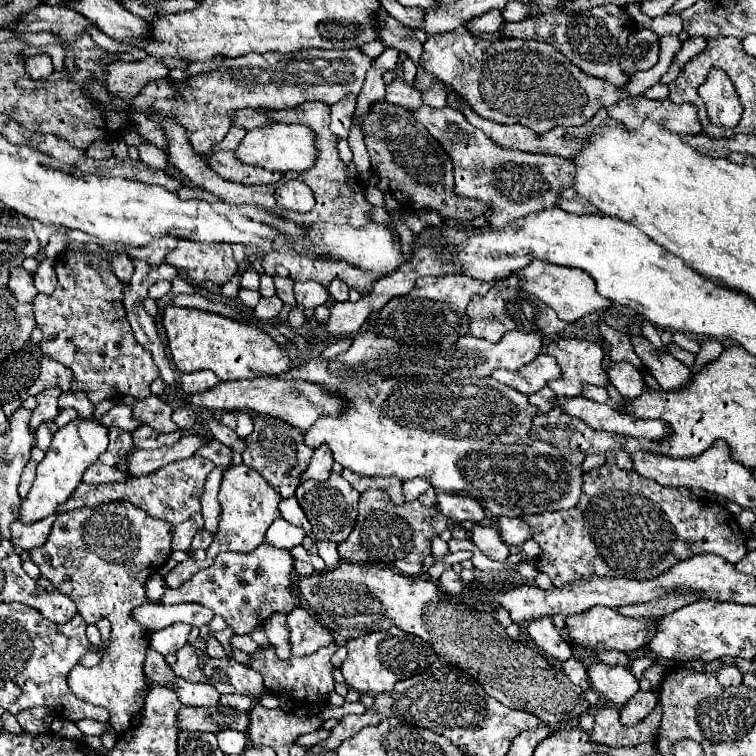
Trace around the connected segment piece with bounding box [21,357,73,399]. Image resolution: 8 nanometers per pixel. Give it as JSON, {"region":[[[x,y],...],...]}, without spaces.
{"region":[[[41,359],[39,365],[39,377],[35,379],[35,383],[21,395],[21,399],[27,399],[29,395],[37,395],[47,387],[61,387],[63,391],[69,391],[73,383],[73,373],[63,365],[57,363],[53,359]]]}

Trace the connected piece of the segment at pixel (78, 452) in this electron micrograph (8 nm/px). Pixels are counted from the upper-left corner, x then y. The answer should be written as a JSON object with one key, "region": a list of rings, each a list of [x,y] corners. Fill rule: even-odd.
{"region":[[[77,419],[77,421],[71,421],[65,427],[61,427],[55,433],[45,459],[37,465],[37,479],[35,479],[27,499],[23,499],[23,503],[21,503],[19,519],[25,523],[33,523],[47,515],[53,515],[57,511],[57,505],[65,503],[65,499],[81,483],[81,477],[87,471],[87,467],[91,467],[105,449],[107,449],[107,427],[103,427],[95,421],[89,421],[89,419],[87,421]]]}

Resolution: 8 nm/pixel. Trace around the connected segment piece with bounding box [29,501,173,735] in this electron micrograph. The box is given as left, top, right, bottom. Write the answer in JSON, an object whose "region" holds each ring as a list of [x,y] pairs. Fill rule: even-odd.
{"region":[[[113,501],[93,509],[59,513],[47,543],[29,551],[41,575],[77,605],[85,623],[97,623],[101,617],[109,617],[113,625],[109,655],[91,669],[83,665],[73,667],[67,683],[77,699],[105,707],[111,713],[109,723],[119,735],[129,729],[131,715],[143,707],[143,697],[147,695],[143,661],[149,633],[131,619],[131,611],[147,603],[145,581],[171,557],[171,539],[171,523],[149,517],[133,503]]]}

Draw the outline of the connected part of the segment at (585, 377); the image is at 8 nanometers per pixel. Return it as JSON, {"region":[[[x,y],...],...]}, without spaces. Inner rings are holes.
{"region":[[[557,339],[547,345],[547,353],[557,359],[563,371],[561,379],[549,383],[557,397],[579,397],[585,385],[609,387],[609,377],[601,367],[601,345],[581,339]]]}

